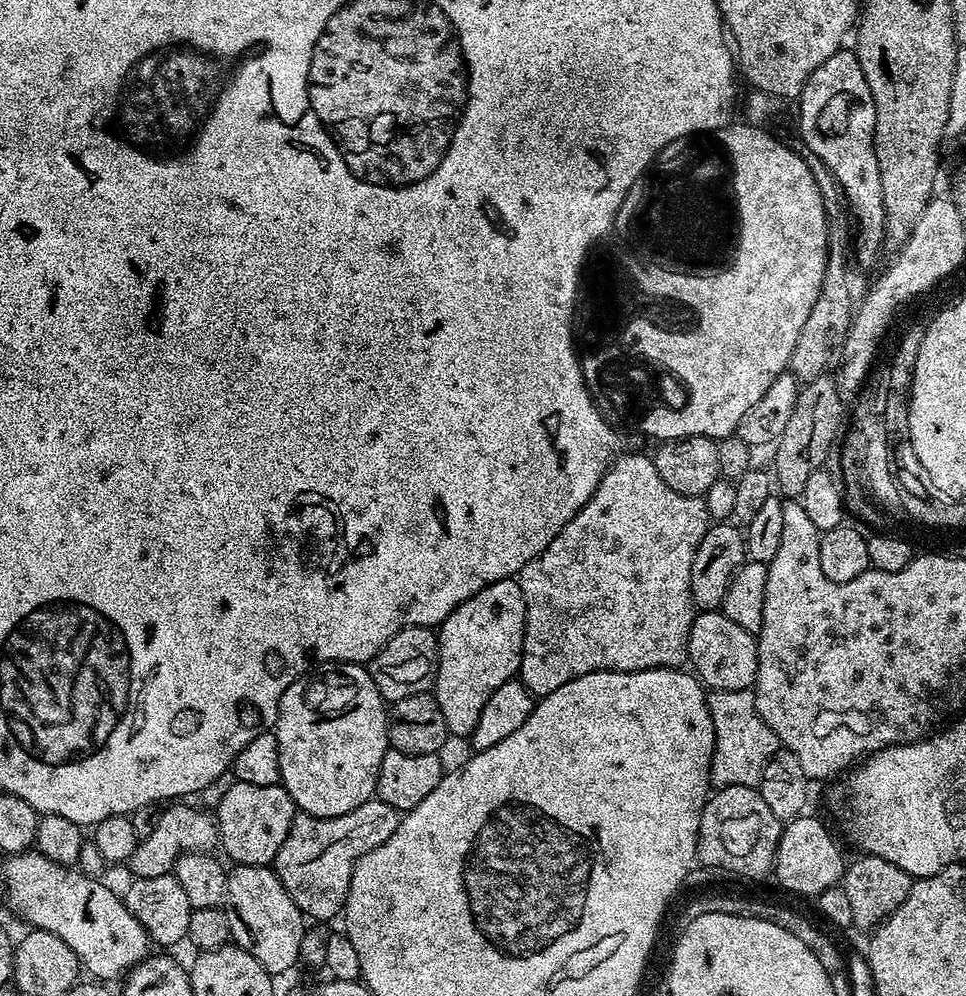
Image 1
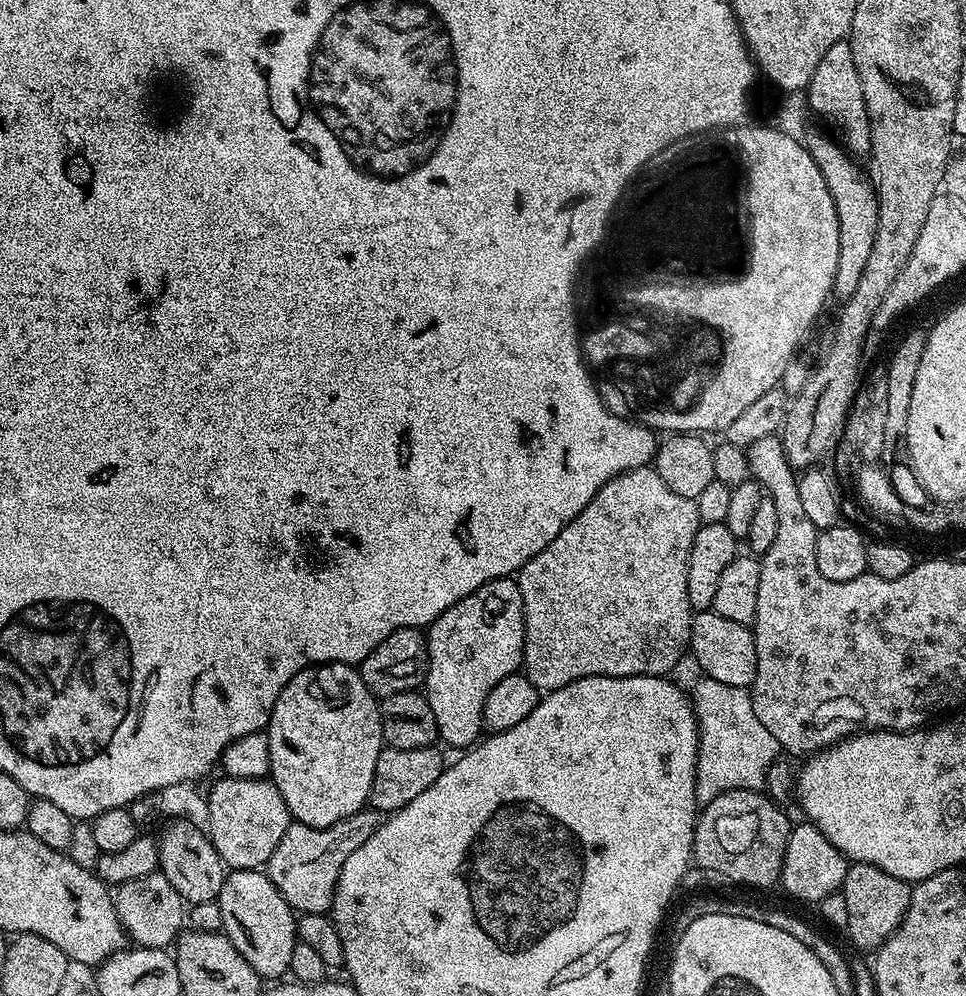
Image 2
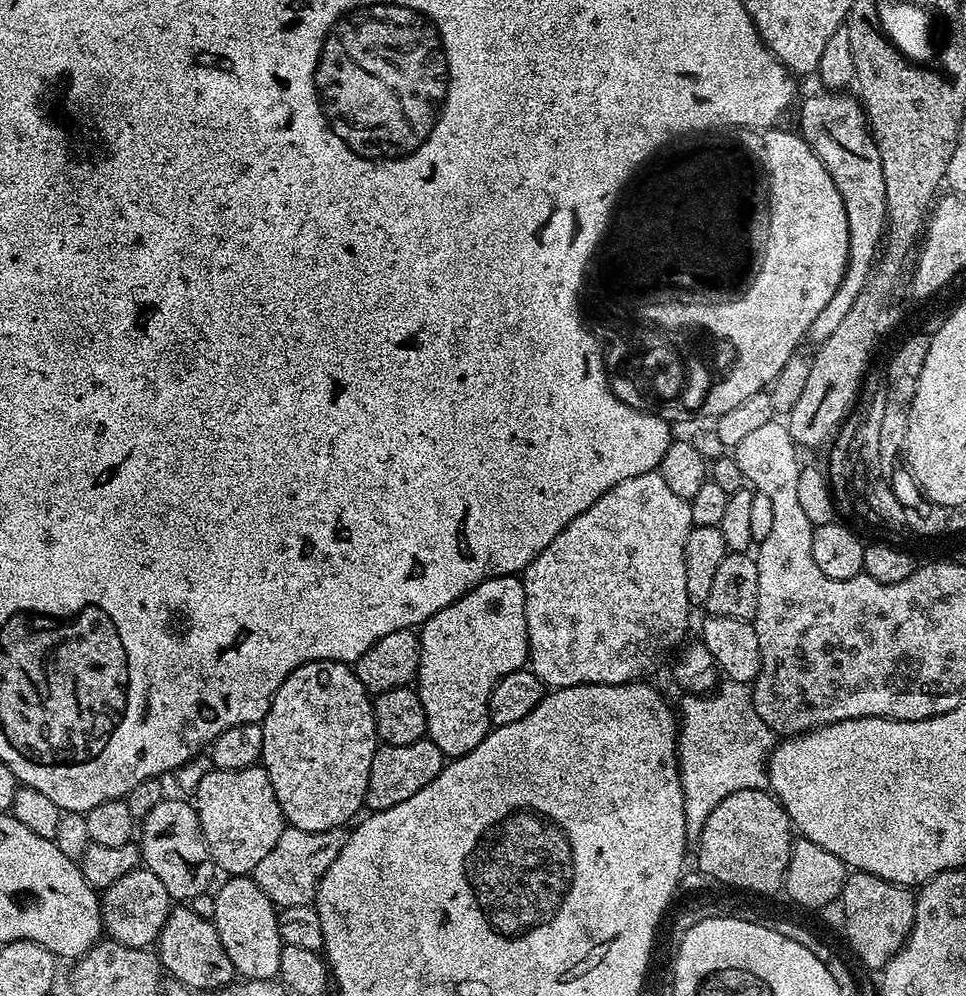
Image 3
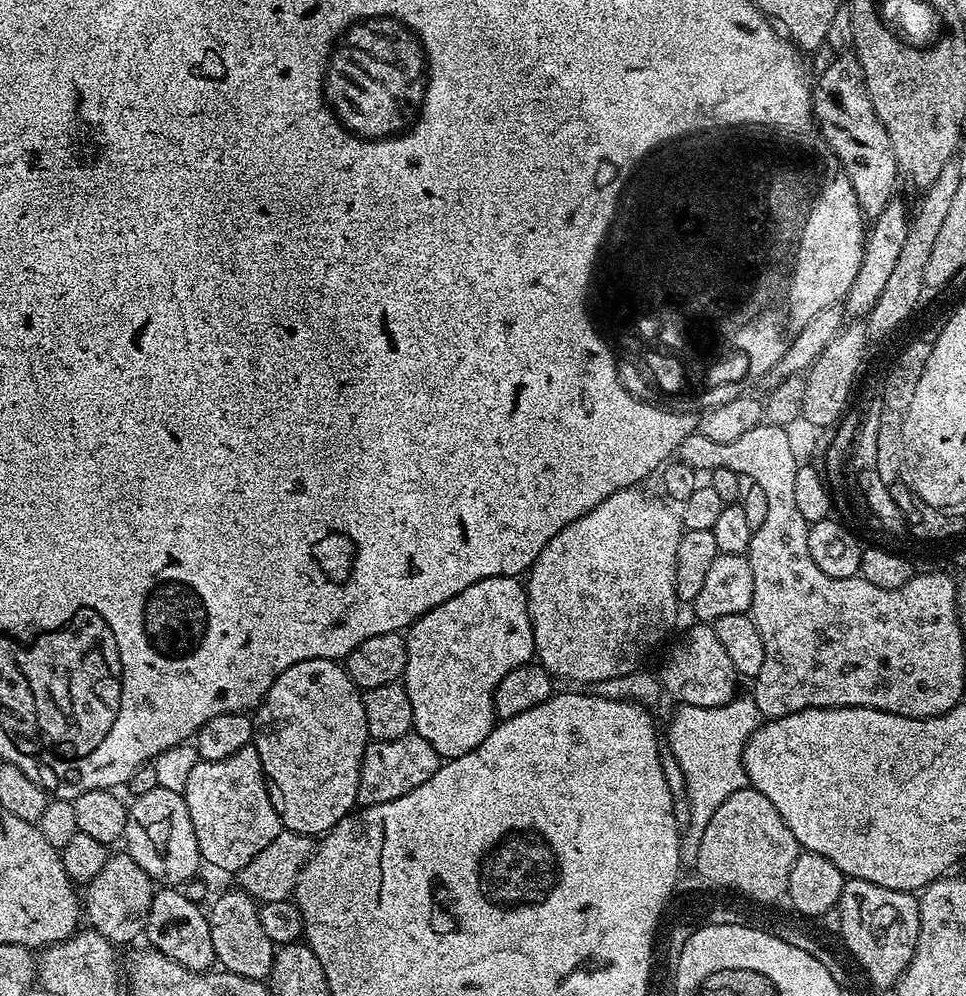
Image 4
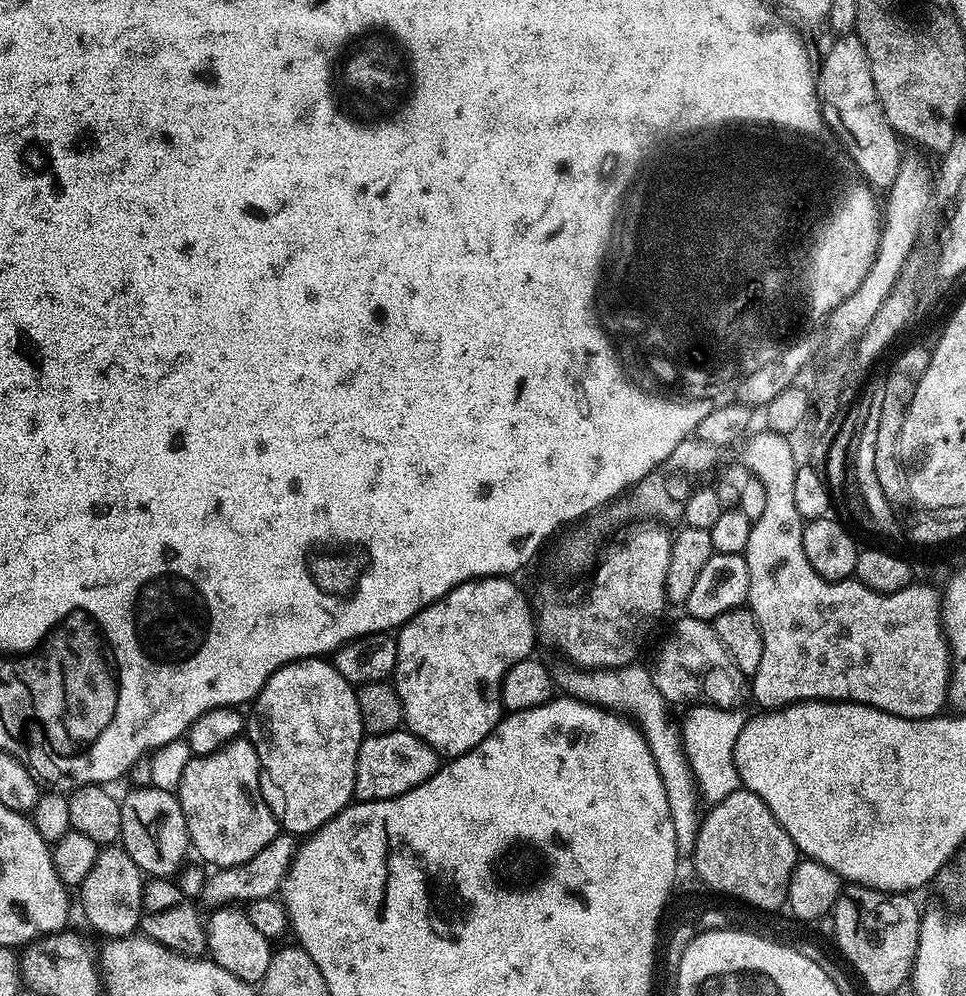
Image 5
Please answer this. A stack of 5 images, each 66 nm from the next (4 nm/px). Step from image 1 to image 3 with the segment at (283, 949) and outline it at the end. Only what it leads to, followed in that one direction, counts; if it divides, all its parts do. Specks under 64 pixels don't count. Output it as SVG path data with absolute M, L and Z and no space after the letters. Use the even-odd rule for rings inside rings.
M251 875L228 876L225 884L214 892L214 914L211 918L218 930L222 950L230 958L233 969L244 980L275 980L280 975L279 962L285 944L280 939L278 909L262 894Z

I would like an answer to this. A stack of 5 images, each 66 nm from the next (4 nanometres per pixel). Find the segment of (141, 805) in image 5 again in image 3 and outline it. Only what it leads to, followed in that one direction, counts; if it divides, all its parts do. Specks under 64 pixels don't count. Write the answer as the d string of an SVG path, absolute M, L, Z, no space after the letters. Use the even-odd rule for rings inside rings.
M160 800L142 819L138 843L143 867L149 868L158 882L166 886L173 901L191 902L196 895L207 893L213 887L212 875L217 875L218 869L208 854L198 814L189 801L187 804L184 800Z

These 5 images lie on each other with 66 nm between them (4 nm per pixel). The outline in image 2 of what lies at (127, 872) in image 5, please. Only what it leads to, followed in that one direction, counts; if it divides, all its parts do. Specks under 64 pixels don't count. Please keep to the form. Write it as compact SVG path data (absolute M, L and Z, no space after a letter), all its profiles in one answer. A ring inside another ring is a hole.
M158 870L119 885L114 892L114 903L127 939L142 948L167 949L186 924L184 899Z

